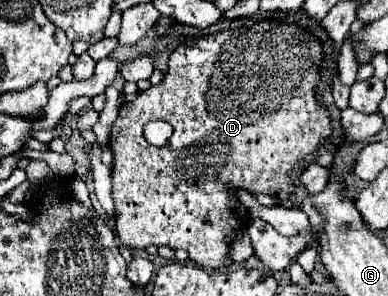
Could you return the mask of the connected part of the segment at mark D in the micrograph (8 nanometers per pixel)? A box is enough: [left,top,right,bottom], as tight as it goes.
[109,20,331,270]

